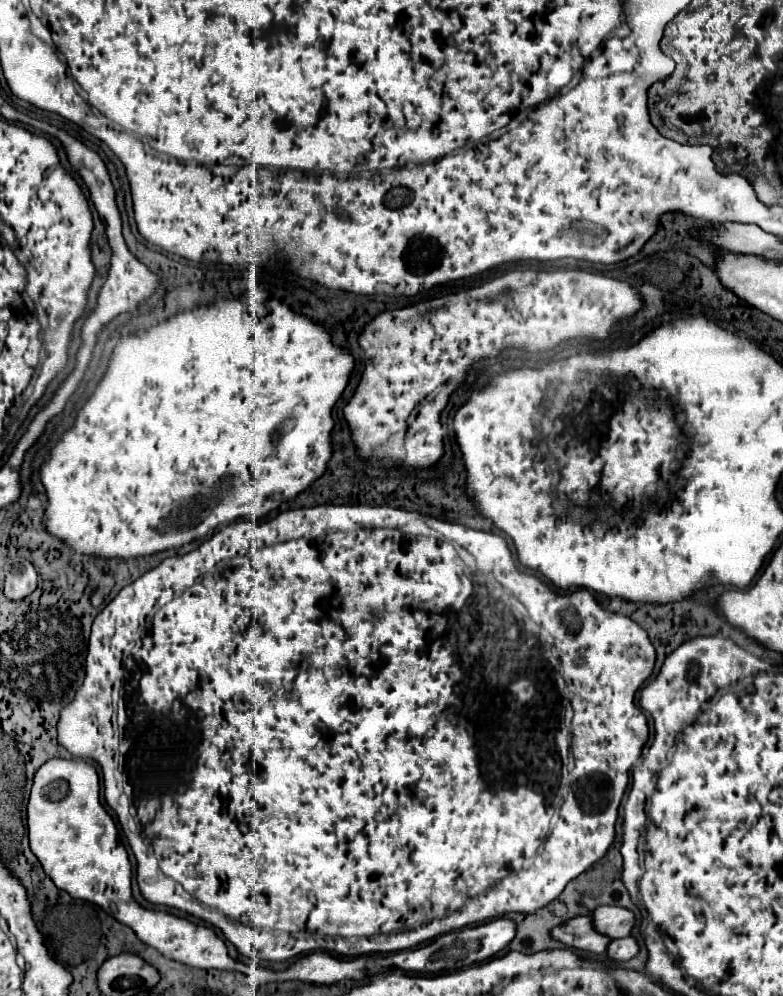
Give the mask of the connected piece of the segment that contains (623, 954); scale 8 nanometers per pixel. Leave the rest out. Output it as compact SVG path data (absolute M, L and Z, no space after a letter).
M627 936L627 938L619 938L619 940L611 940L609 948L607 948L607 956L615 962L625 962L631 960L635 954L639 952L639 946L635 942L635 938Z

